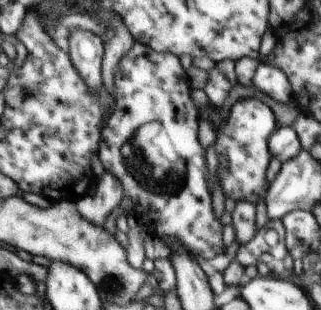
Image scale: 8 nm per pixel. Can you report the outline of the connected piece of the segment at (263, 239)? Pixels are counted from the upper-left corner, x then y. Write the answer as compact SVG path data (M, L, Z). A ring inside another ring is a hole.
M281 218L266 221L247 244L238 246L234 259L245 268L247 265L255 265L256 259L262 253L269 253L278 261L287 254Z

